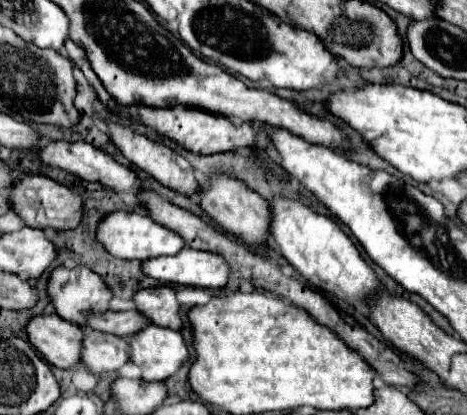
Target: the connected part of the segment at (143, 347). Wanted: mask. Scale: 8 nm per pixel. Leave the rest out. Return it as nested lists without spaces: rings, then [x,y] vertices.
[[[148,325],[130,337],[130,361],[142,367],[144,381],[166,381],[188,361],[190,353],[180,331]]]

